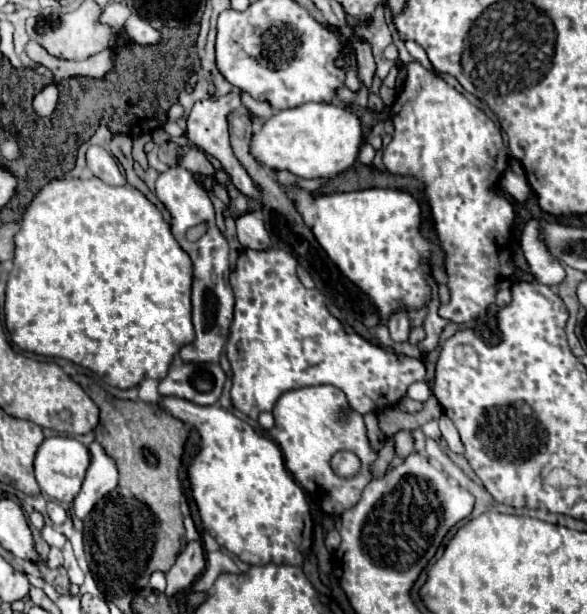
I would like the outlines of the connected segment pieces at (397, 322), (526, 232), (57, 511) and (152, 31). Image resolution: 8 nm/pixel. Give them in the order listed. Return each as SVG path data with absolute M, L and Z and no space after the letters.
M396 312L390 316L388 322L388 330L390 330L390 338L394 342L406 342L408 334L410 334L410 324L408 324L408 314L406 312Z
M530 220L521 233L521 249L524 250L528 272L532 274L534 284L558 286L564 280L564 268L548 252L546 244L538 238L538 220Z
M50 500L50 502L48 502L48 516L50 516L50 520L52 520L54 524L62 524L62 522L68 518L68 512L66 512L58 502Z
M130 16L124 26L130 40L134 40L136 44L156 44L160 40L160 32L152 26L144 26L144 22L136 16Z

